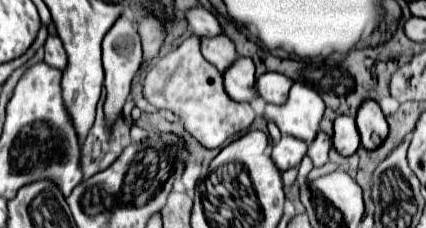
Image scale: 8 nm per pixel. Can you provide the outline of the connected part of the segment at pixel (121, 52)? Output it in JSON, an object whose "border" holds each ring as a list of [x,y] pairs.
{"border":[[[121,16],[103,40],[103,68],[105,68],[105,90],[107,90],[103,112],[105,112],[107,128],[113,126],[113,120],[117,120],[117,116],[123,116],[123,104],[125,104],[125,98],[129,96],[131,78],[141,64],[141,56],[143,56],[141,38],[137,36],[133,22],[129,18]]]}

